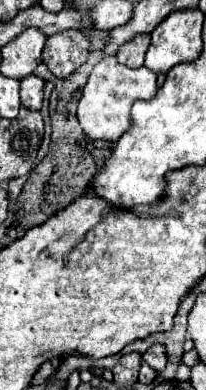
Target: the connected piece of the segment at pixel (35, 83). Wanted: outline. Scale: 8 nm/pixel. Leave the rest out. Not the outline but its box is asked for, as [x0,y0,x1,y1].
[20,75,44,111]

